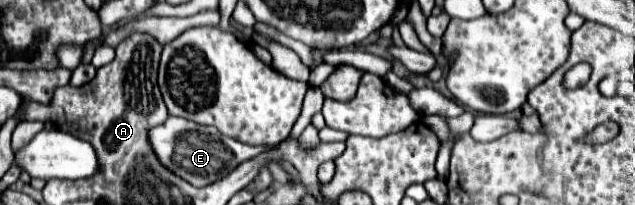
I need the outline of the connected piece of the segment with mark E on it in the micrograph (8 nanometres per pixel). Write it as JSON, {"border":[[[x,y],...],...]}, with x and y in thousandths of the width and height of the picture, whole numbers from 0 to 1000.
{"border":[[[266,566],[266,580],[257,610],[241,620],[235,639],[235,688],[238,688],[247,766],[254,776],[254,795],[263,824],[269,824],[269,785],[272,785],[269,834],[276,854],[285,854],[291,883],[298,883],[307,912],[323,912],[323,902],[354,863],[357,844],[364,844],[376,795],[383,795],[389,776],[398,776],[411,737],[433,727],[433,717],[395,717],[395,707],[376,698],[376,688],[345,649],[342,620],[313,610],[288,571],[276,566]]]}

